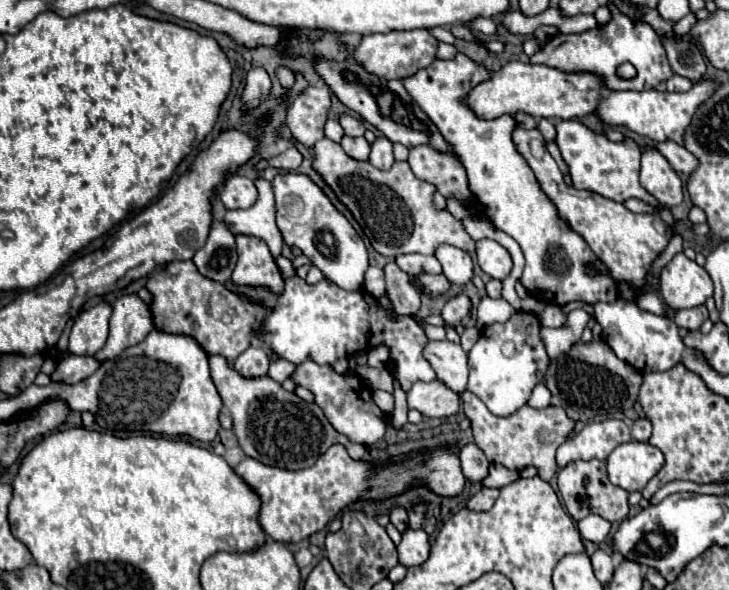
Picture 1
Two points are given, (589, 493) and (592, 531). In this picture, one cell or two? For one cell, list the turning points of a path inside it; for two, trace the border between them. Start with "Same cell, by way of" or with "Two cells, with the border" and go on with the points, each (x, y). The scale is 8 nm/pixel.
Two cells, with the border (576, 522), (583, 519), (583, 517), (587, 517), (587, 515), (595, 514), (612, 523)

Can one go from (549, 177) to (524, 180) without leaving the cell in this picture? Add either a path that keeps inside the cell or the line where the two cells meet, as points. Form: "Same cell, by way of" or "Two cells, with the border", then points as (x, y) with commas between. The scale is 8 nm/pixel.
Two cells, with the border (514, 142), (517, 144), (518, 150), (522, 152), (525, 159), (529, 162), (529, 167), (533, 170), (541, 189), (557, 206), (560, 216)

